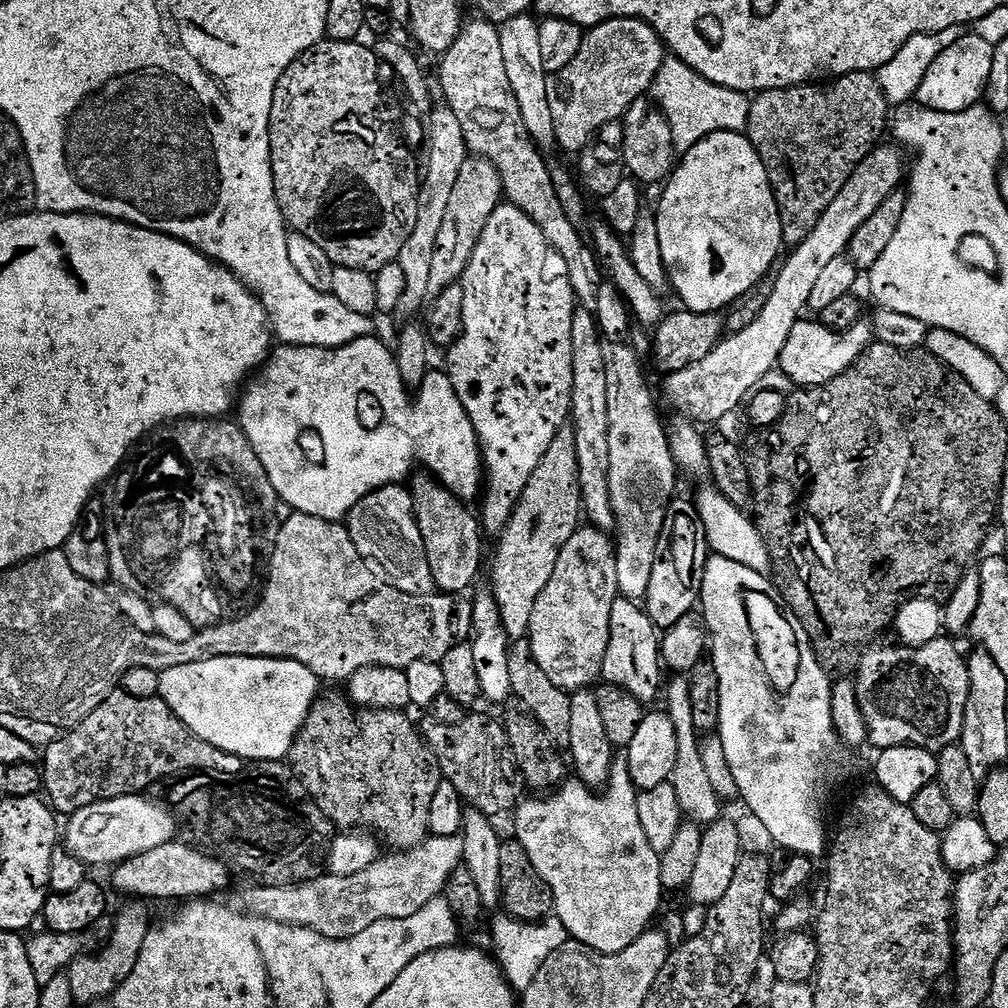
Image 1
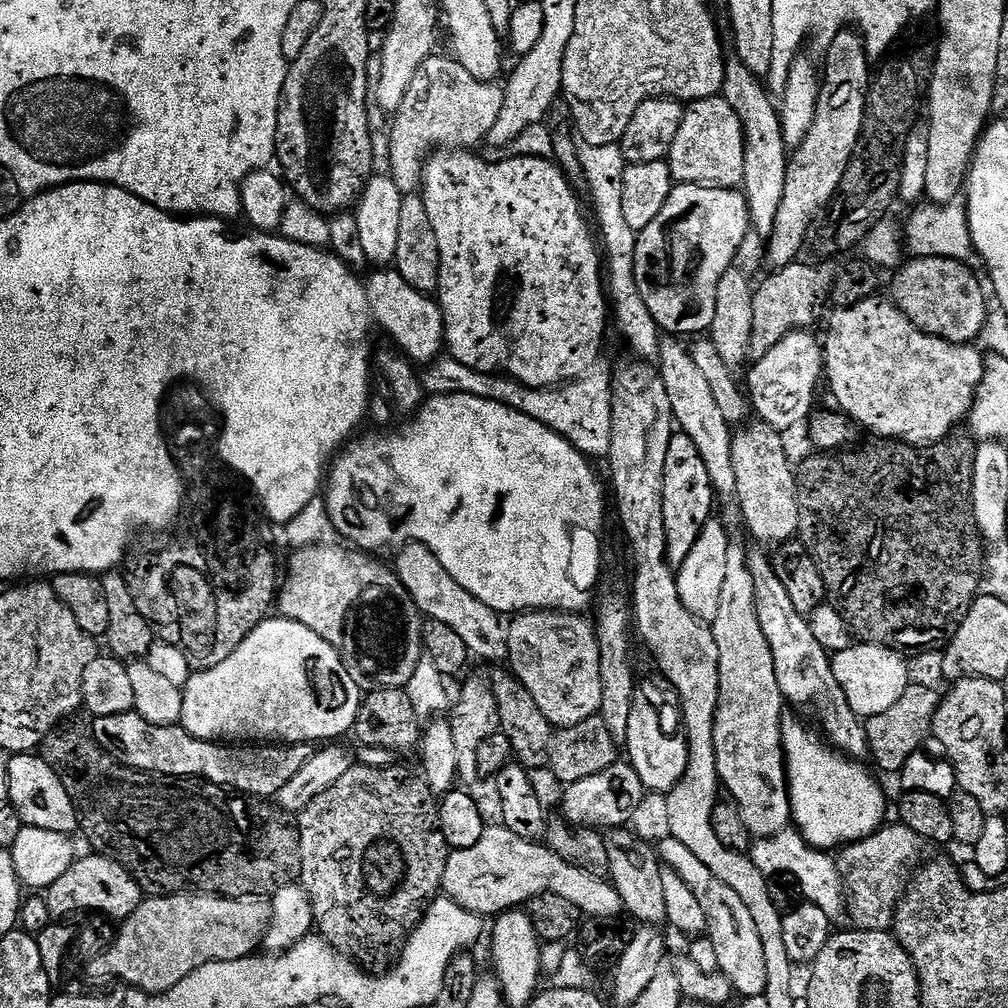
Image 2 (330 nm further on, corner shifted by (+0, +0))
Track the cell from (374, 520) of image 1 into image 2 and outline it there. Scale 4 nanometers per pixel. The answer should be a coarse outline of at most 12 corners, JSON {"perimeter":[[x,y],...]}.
{"perimeter":[[424,544],[394,571],[425,617],[444,622],[473,657],[504,662],[501,617],[454,582]]}

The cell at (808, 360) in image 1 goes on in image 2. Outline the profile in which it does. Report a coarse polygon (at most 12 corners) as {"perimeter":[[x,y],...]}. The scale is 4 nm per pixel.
{"perimeter":[[917,256],[891,299],[919,328],[955,344],[990,311],[962,260]]}

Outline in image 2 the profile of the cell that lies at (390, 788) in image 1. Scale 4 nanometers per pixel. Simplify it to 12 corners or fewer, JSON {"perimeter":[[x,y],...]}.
{"perimeter":[[357,763],[298,813],[319,935],[380,974],[441,895],[423,775]]}

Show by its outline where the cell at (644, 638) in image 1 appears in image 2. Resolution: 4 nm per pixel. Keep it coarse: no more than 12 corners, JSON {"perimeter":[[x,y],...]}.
{"perimeter":[[641,683],[627,763],[648,792],[682,779],[688,739],[671,687]]}

